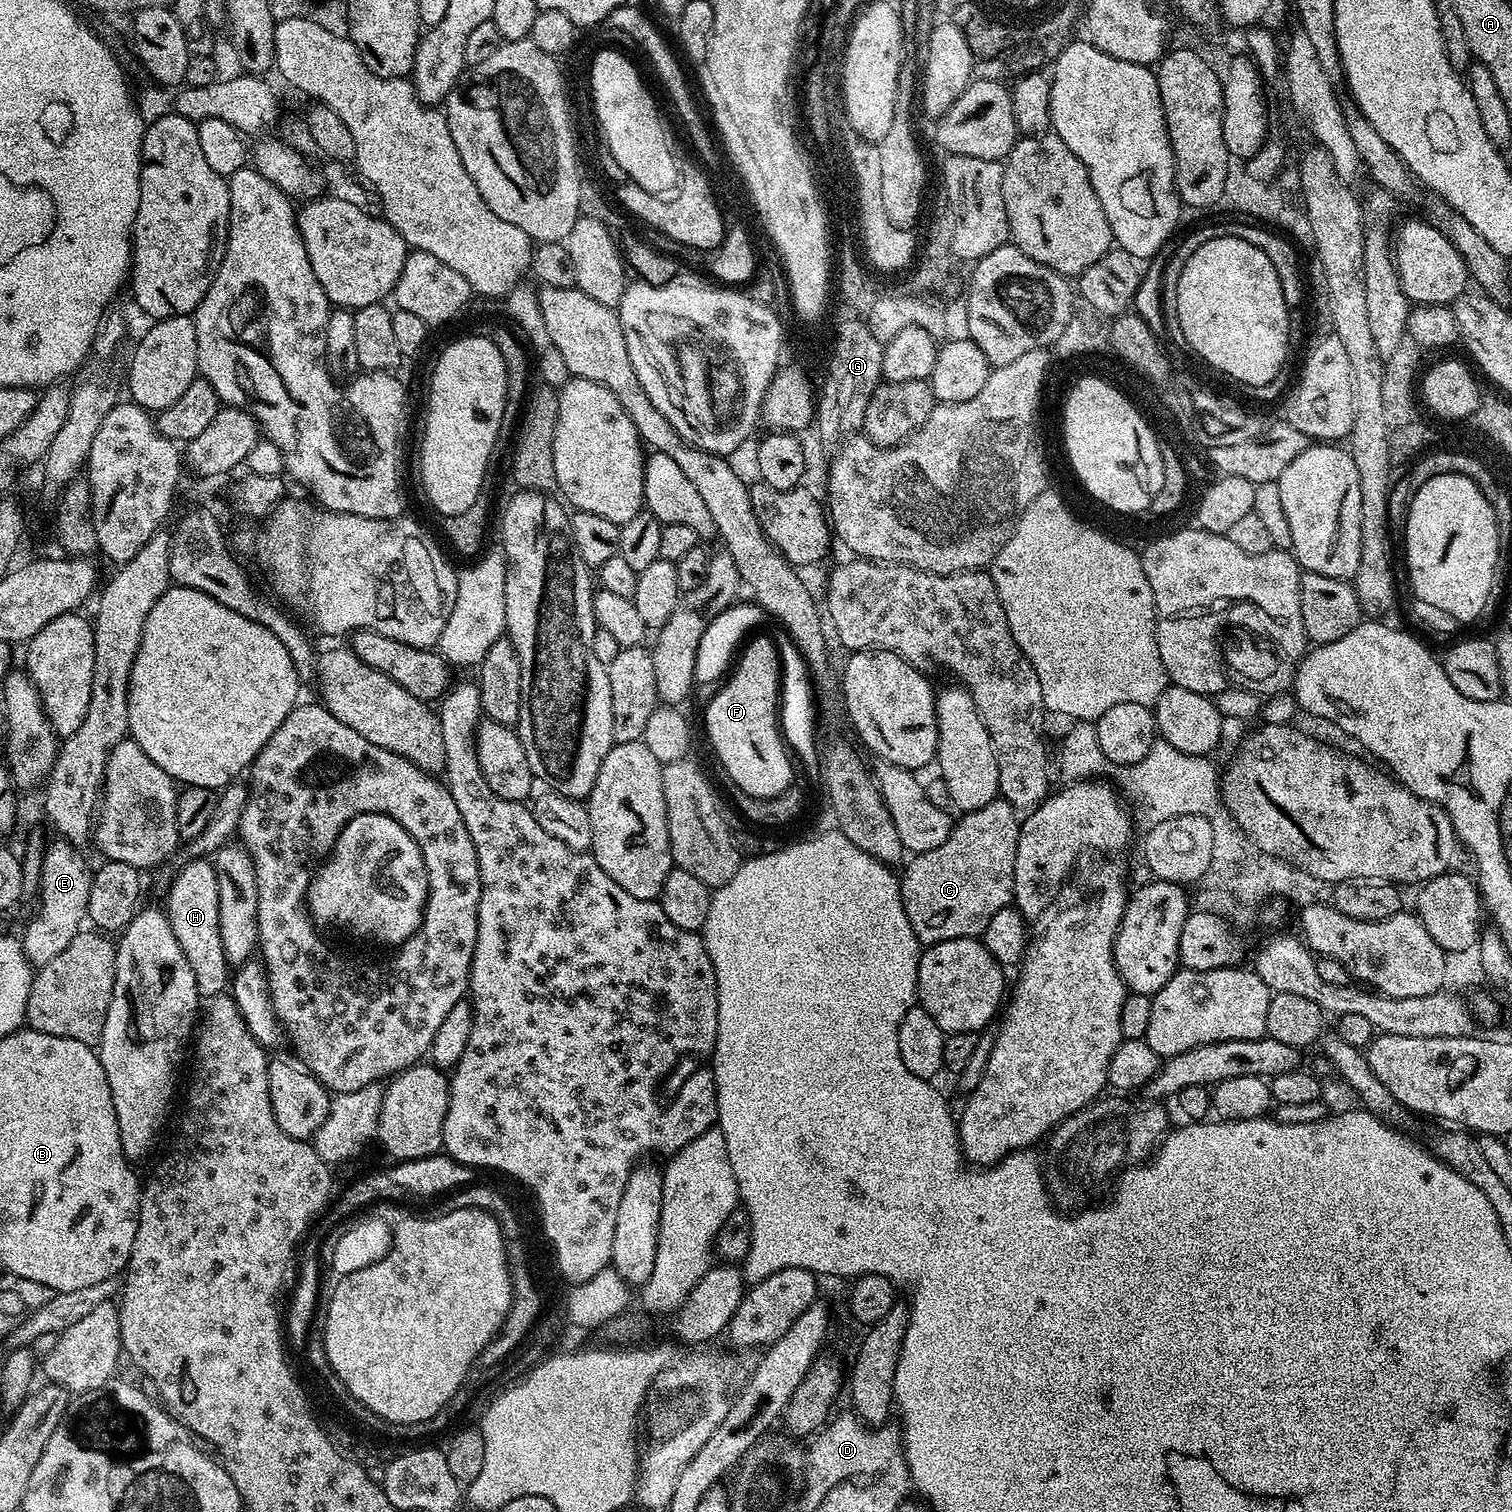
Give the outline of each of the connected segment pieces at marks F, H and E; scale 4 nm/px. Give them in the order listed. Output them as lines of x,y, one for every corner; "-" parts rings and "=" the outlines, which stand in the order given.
756,634
743,645
730,675
715,689
717,692
704,712
708,740
725,774
739,791
758,798
774,798
794,784
794,760
781,735
780,718
772,720
772,704
776,704
776,652
768,644
770,639
771,635
=
192,858
189,861
189,864
177,874
172,885
168,888
166,911
168,913
168,921
170,922
170,930
174,930
174,938
178,940
178,946
182,946
182,954
186,954
186,962
190,962
190,970
194,970
194,982
198,982
198,990
201,997
211,998
221,995
230,984
230,965
226,962
226,954
222,950
222,934
218,934
218,878
216,877
216,865
208,858
=
167,531
155,532
125,564
115,569
116,573
108,580
108,585
101,587
98,592
100,601
96,604
96,620
91,621
94,634
94,678
90,686
90,706
86,706
86,718
82,718
82,726
74,730
74,734
63,737
59,745
56,761
51,772
46,777
44,792
44,812
52,823
52,828
64,840
51,841
50,847
44,853
41,866
41,882
38,893
40,900
40,913
24,928
22,943
24,954
33,969
39,970
54,962
70,942
82,930
80,923
85,923
88,915
88,903
90,902
90,886
92,885
93,869
88,868
88,860
72,844
89,843
94,832
93,817
97,815
98,805
102,800
104,787
104,771
108,761
108,752
114,750
119,740
129,735
128,730
128,683
130,682
130,670
134,666
134,658
138,654
138,646
142,642
142,630
146,626
146,614
150,614
150,606
158,602
158,598
170,587
170,554
172,538

